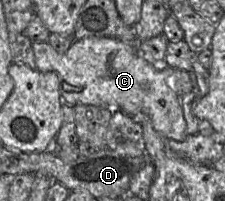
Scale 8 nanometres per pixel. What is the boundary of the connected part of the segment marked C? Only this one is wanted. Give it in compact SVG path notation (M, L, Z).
M86 37L75 39L65 53L58 53L47 42L34 42L32 49L35 56L36 68L40 72L55 72L60 79L60 94L63 103L69 105L94 105L108 109L119 109L134 116L146 114L149 116L154 129L165 140L184 141L187 134L187 125L182 112L181 98L172 89L172 74L174 68L166 62L154 66L148 62L134 45L126 44L110 37Z

